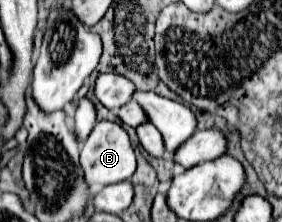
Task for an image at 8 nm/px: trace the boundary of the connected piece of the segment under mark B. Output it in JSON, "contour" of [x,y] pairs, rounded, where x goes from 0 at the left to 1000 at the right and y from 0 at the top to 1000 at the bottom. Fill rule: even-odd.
{"contour":[[[383,541],[348,550],[298,640],[298,667],[284,685],[284,748],[298,766],[298,811],[326,856],[468,802],[482,766],[482,703],[447,586],[411,550],[383,550]]]}

